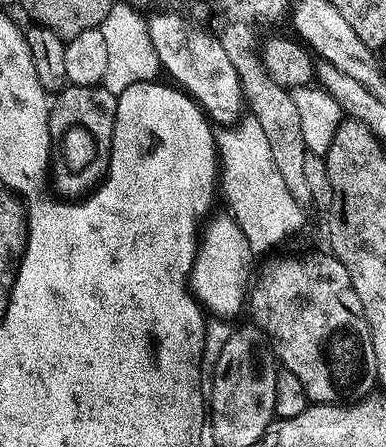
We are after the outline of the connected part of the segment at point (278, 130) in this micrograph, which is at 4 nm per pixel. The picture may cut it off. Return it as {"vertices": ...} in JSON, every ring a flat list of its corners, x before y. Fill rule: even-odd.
{"vertices":[[234,20,231,23,231,26,220,30,218,34,220,44,224,44,224,52,228,60,232,60,232,68,236,68,243,95,248,99,248,108,250,106,258,117,255,118,256,125,264,132,272,148,272,160,276,160,276,169,280,171,280,176,284,176,284,184,288,184,288,192,292,192,297,202,309,203,312,191,308,188,304,172,304,160,308,151,304,140,304,128,300,128,300,111,296,109,293,93,287,87,276,84,272,76,268,76,258,51,259,39,254,39,255,27,241,20]]}

